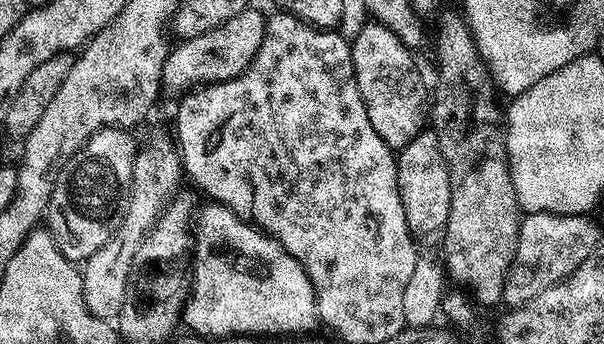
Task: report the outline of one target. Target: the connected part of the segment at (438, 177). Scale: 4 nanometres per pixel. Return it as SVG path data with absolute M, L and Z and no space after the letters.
M435 131L419 132L405 148L399 149L396 156L396 186L408 230L413 237L419 238L443 229L450 214L450 178Z

